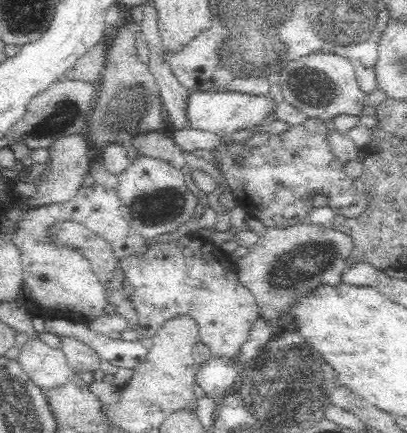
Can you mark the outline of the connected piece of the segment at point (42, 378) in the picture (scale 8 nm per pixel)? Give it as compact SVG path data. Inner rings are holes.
M36 336L22 345L17 359L26 374L45 391L64 384L73 374L63 351L51 348Z

